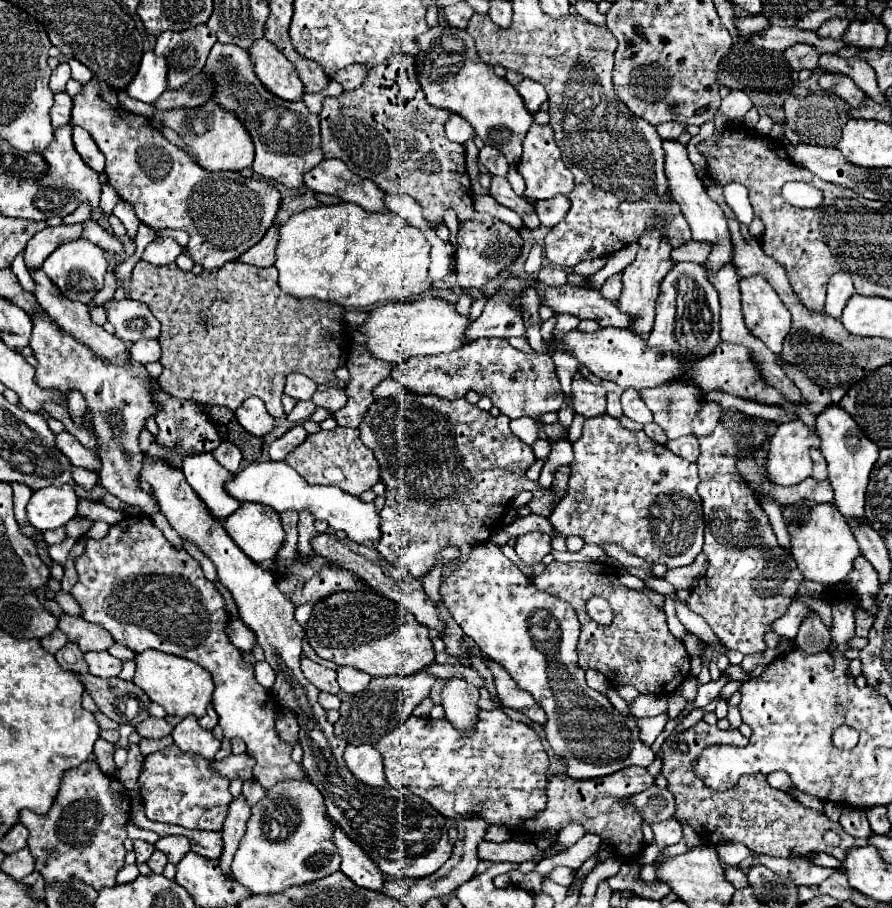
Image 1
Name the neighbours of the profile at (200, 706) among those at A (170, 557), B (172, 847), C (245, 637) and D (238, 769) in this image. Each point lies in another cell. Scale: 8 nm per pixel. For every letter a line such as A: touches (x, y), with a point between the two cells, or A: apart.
A: touches (187, 659)
B: apart
C: apart
D: apart

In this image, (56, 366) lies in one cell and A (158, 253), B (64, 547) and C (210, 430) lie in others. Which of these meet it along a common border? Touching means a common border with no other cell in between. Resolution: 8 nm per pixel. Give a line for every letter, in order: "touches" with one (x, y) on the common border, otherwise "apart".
A: apart
B: apart
C: touches (158, 402)

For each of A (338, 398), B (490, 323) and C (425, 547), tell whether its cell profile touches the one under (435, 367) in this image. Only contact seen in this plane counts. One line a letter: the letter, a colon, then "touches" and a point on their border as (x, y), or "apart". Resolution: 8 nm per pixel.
A: apart
B: touches (485, 337)
C: touches (434, 395)

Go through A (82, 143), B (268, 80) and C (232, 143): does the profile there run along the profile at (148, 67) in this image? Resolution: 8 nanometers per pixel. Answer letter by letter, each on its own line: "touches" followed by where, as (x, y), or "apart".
A: apart
B: apart
C: touches (137, 99)

